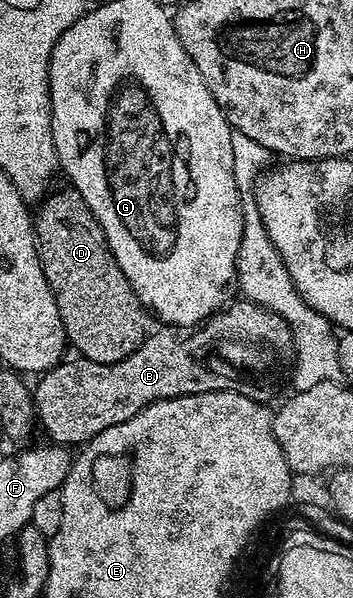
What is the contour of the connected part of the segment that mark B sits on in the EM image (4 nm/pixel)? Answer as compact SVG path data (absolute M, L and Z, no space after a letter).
M247 300L233 301L219 314L203 323L202 328L193 329L189 334L192 334L189 338L179 338L179 333L175 329L168 334L157 329L149 333L144 343L133 354L126 356L126 360L118 360L114 364L98 364L94 360L76 356L73 357L73 362L64 360L53 370L45 370L39 375L37 382L40 383L34 386L35 421L39 429L44 429L52 437L49 439L53 443L76 448L86 444L94 436L106 432L106 428L114 428L114 424L122 424L138 416L138 412L142 412L150 404L167 398L204 392L204 386L192 386L192 377L200 375L200 366L205 360L222 362L229 370L243 372L245 375L260 374L267 368L271 358L280 358L285 351L292 350L292 333L283 316L262 308L257 302Z

